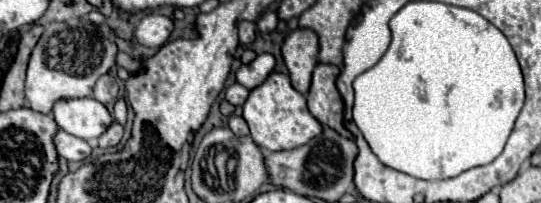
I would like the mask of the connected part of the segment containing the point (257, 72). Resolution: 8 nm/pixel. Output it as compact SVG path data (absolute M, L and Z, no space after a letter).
M262 53L262 55L258 55L252 63L242 65L242 67L238 69L236 81L238 81L240 85L244 85L246 89L254 89L254 87L258 87L258 85L272 73L274 65L276 65L274 55L272 55L272 53Z

